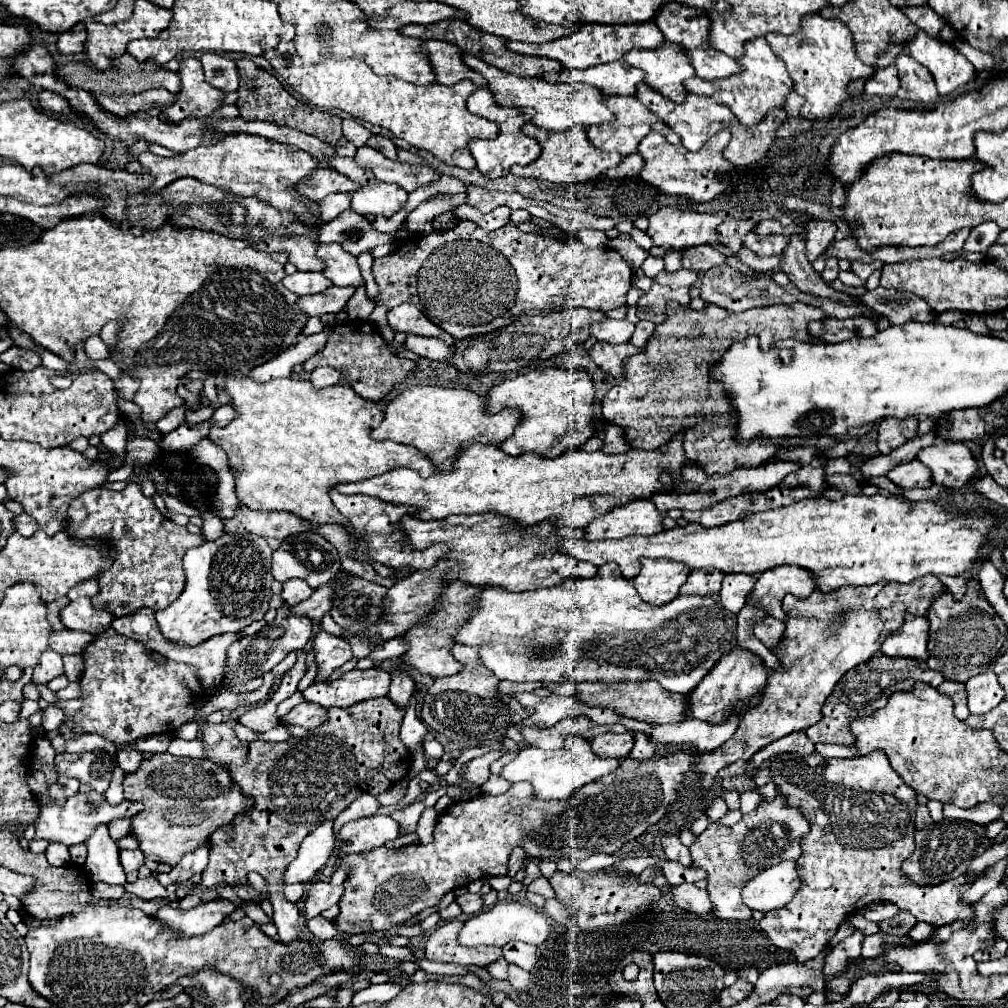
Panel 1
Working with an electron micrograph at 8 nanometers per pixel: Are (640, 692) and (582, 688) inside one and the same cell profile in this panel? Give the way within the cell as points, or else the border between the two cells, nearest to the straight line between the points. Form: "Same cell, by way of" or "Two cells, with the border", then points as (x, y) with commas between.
Same cell, by way of (592, 698)

